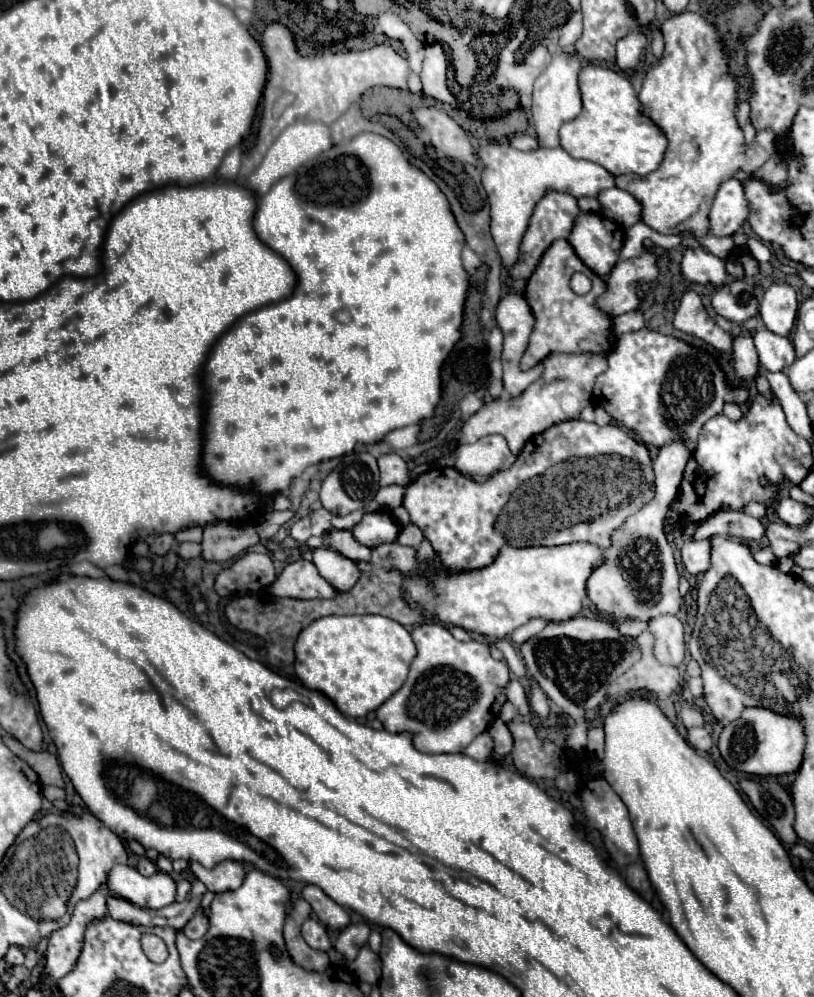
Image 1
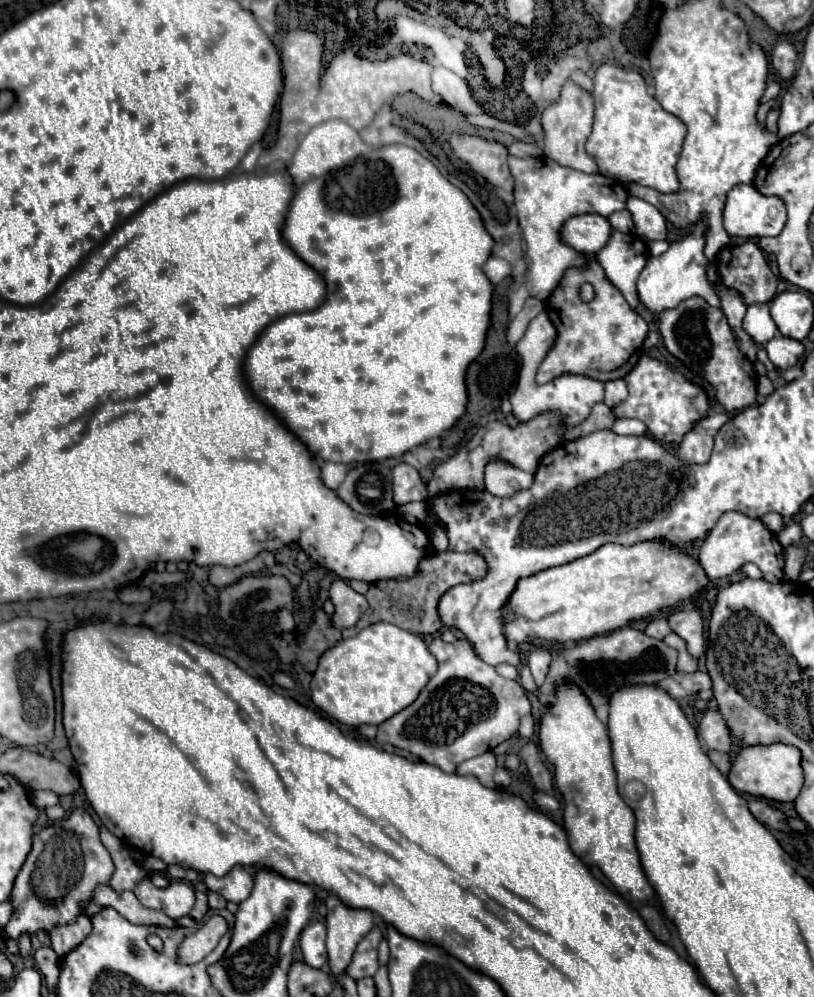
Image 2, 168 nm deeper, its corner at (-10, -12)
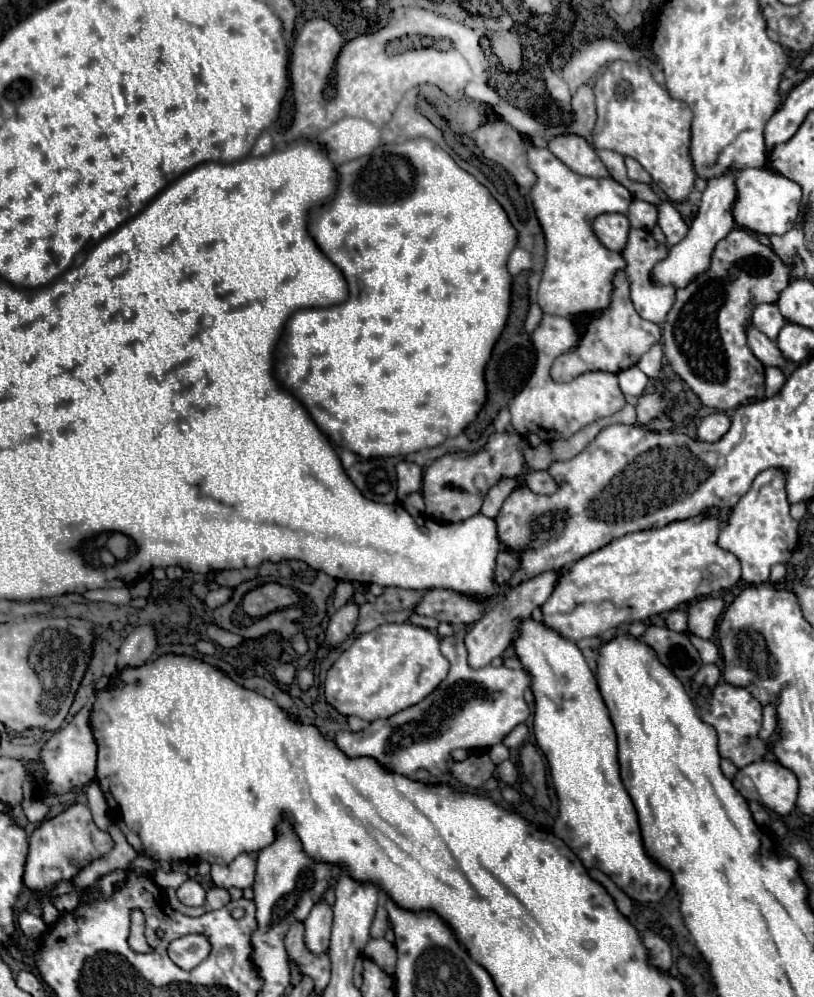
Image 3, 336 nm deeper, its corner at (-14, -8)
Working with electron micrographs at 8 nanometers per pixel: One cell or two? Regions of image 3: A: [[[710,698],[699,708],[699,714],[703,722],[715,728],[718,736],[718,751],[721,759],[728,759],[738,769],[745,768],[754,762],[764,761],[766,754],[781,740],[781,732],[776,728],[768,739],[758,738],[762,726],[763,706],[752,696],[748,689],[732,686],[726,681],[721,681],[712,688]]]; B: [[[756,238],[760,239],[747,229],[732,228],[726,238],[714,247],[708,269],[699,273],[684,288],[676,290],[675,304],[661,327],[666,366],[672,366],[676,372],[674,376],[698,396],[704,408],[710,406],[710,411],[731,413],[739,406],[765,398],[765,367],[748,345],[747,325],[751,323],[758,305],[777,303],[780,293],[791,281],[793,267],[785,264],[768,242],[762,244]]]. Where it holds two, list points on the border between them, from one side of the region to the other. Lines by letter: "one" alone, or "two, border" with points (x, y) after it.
A: one
B: one

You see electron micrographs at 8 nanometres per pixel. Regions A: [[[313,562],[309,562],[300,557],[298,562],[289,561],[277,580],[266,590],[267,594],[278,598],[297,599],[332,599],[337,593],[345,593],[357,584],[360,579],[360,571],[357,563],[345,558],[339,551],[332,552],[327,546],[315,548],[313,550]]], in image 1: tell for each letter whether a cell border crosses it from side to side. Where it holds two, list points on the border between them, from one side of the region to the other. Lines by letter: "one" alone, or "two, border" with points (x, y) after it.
A: two, border (313, 562), (317, 572), (336, 593)

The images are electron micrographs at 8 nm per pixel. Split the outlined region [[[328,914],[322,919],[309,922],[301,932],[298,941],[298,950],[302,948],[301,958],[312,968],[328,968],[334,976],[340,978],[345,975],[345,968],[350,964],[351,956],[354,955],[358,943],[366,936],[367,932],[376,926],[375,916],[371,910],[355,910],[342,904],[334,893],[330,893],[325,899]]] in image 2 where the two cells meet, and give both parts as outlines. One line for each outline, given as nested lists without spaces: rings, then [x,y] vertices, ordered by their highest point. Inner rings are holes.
[[[330,893],[325,899],[328,914],[323,919],[327,927],[326,947],[328,951],[328,969],[334,976],[340,978],[345,975],[345,968],[350,964],[358,943],[366,936],[367,932],[376,926],[375,916],[371,910],[355,910],[342,904],[334,893]]]
[[[316,919],[309,922],[301,932],[298,941],[298,950],[302,948],[301,958],[312,968],[328,968],[328,951],[326,947],[327,927],[324,920]]]

